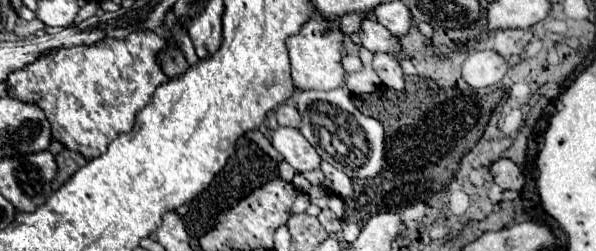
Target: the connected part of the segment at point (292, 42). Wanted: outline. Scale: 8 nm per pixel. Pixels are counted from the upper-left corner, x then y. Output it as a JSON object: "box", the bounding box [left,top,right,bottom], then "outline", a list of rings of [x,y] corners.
{"box":[289,18,345,90],"outline":[[[311,18],[295,36],[289,36],[289,56],[291,56],[291,76],[297,90],[333,90],[345,84],[345,70],[341,66],[343,58],[343,32],[341,18]]]}

